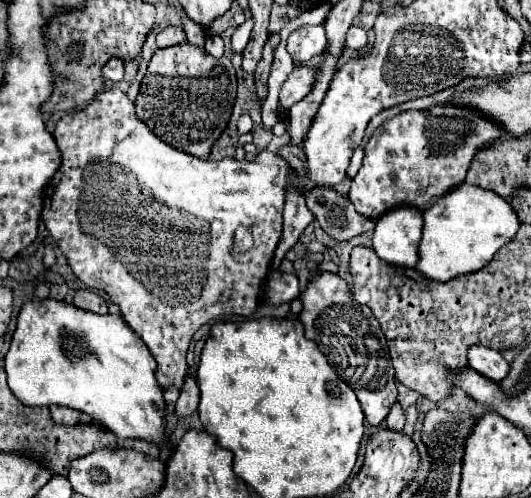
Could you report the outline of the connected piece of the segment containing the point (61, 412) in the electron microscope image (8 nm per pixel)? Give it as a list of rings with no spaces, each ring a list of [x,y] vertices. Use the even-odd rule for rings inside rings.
[[[50,406],[50,413],[55,422],[59,424],[79,424],[81,412],[73,410],[73,408],[65,408],[65,406]]]

